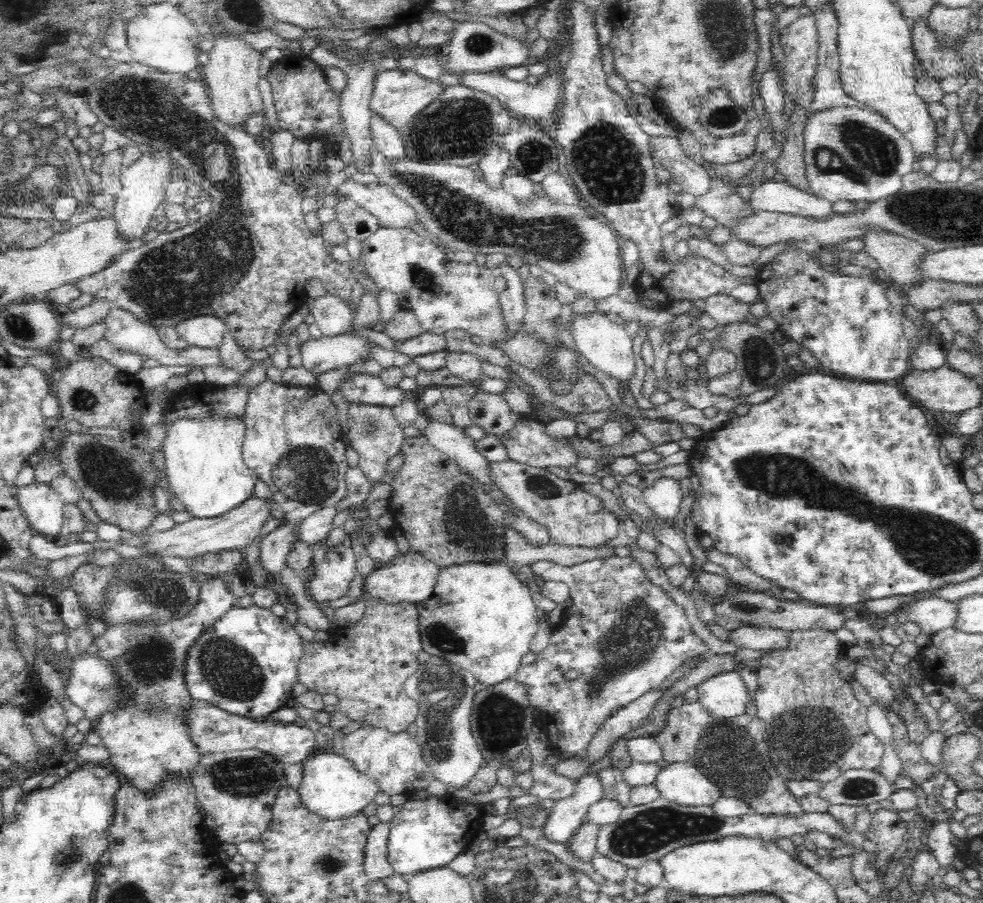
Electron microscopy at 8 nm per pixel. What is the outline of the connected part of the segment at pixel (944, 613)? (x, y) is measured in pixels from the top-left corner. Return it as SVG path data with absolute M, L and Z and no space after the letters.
M930 596L906 604L904 608L905 622L920 626L921 630L932 638L945 628L952 626L955 619L956 605L938 596Z

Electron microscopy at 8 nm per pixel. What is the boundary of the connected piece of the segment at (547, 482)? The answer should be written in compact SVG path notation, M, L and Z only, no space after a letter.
M513 462L492 463L496 485L510 497L528 518L549 532L552 544L574 548L604 546L619 535L618 517L579 483L558 478L544 468Z

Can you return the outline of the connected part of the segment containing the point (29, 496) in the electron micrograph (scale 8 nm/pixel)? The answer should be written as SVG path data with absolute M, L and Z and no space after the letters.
M34 482L15 494L29 527L50 541L61 541L64 502L50 483Z

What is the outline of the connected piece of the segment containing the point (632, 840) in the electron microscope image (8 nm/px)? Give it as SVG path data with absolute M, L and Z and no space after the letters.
M659 798L651 804L624 808L616 824L608 824L598 830L598 855L614 862L624 864L627 869L637 870L648 860L660 861L670 852L678 848L691 846L702 842L713 842L719 839L753 839L764 843L774 843L778 840L788 840L798 834L805 838L809 833L820 832L832 836L835 841L850 842L844 829L834 821L828 812L804 816L777 816L776 814L749 813L744 816L725 818L715 814L712 807L681 806Z

